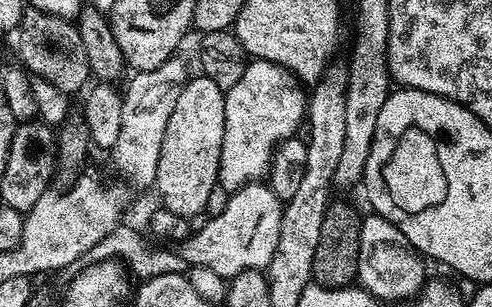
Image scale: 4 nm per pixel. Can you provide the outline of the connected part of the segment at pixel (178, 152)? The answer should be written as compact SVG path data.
M198 74L196 78L187 79L186 84L176 100L176 107L172 110L168 127L161 146L160 160L157 162L155 189L163 195L161 204L165 211L177 216L194 218L208 204L212 192L219 183L219 164L221 162L222 141L225 132L225 89L218 87L216 82L207 76Z

